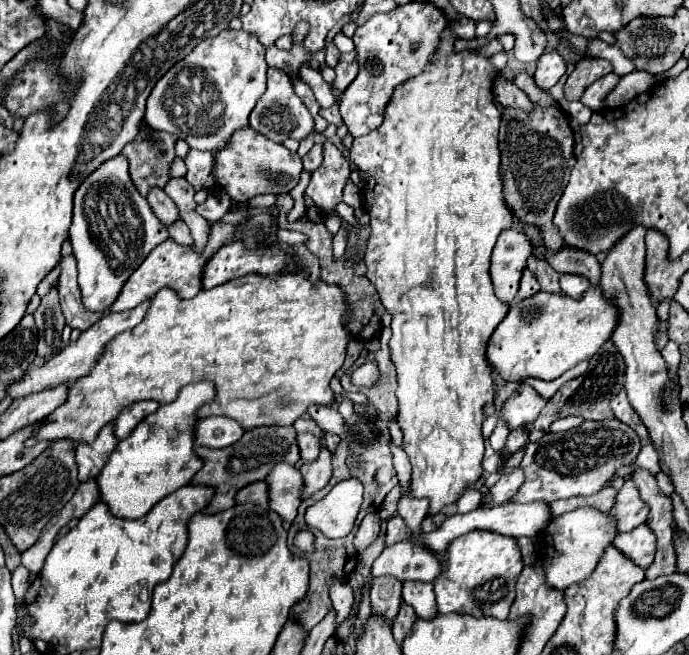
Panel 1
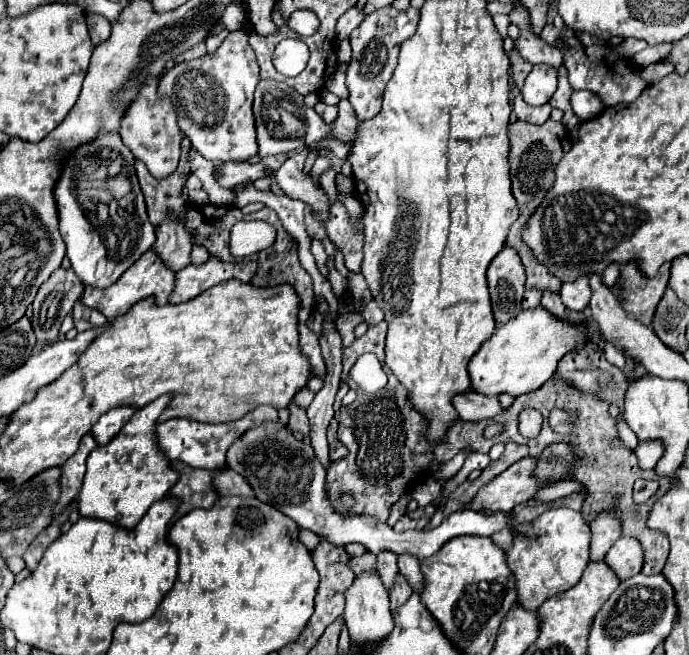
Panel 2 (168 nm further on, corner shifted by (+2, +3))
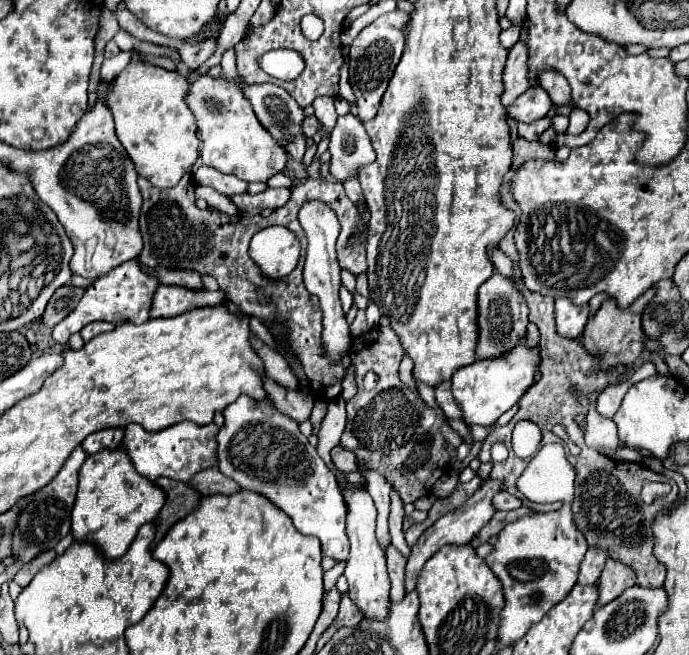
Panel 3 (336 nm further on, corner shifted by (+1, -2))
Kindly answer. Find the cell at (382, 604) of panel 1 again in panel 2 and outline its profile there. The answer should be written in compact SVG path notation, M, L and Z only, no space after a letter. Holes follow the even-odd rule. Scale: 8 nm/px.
M379 553L377 555L377 565L375 565L375 571L383 583L383 587L389 591L393 589L395 585L395 579L397 579L397 555L395 553Z

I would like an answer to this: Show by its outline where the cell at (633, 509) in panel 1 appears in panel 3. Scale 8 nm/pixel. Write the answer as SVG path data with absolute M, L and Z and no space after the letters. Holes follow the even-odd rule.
M588 548L582 564L580 564L580 574L578 574L578 584L596 584L600 578L600 572L604 568L606 554L604 550L592 550Z

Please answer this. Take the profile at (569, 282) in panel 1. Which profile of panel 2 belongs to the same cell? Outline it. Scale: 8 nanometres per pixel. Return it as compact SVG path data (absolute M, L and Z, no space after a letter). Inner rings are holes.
M577 277L571 283L563 283L561 285L561 301L563 305L567 305L573 311L583 311L589 305L589 297L591 297L591 289L589 289L589 281L587 277Z

